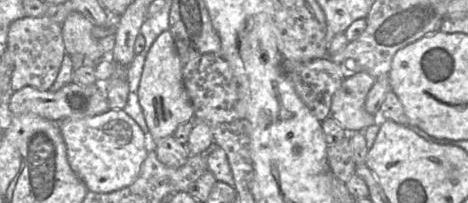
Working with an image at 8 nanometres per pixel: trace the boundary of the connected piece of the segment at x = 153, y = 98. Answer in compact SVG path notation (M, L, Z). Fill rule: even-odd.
M168 30L157 37L146 55L139 82L138 102L150 133L145 134L148 152L156 151L158 140L171 137L180 125L194 120L194 109L183 83L180 58Z

